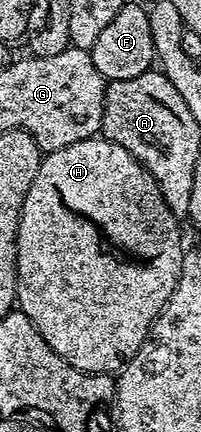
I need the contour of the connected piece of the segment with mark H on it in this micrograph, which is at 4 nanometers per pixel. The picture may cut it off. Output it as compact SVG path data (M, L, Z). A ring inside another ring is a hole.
M93 137L78 141L74 145L66 145L66 149L47 152L41 158L38 173L24 195L16 234L16 303L19 310L23 311L26 317L30 317L38 333L42 333L46 345L50 345L50 349L54 349L54 353L58 353L58 357L65 359L74 369L88 371L92 375L119 372L120 368L138 353L152 330L152 322L163 311L178 285L185 252L185 248L180 247L180 227L174 213L170 213L152 174L133 155L126 153L122 145L103 137Z

